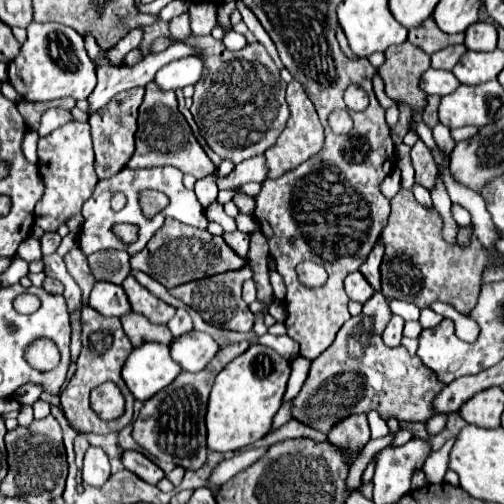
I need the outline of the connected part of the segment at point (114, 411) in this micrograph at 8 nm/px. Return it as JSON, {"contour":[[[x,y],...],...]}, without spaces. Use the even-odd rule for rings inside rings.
{"contour":[[[104,382],[90,394],[92,410],[104,420],[116,420],[124,414],[124,396],[114,382]]]}

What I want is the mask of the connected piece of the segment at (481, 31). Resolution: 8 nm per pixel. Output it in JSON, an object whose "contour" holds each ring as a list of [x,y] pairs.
{"contour":[[[476,22],[472,26],[468,26],[468,30],[464,32],[466,40],[464,44],[468,46],[468,50],[494,50],[496,42],[498,42],[498,32],[496,26],[490,22]]]}

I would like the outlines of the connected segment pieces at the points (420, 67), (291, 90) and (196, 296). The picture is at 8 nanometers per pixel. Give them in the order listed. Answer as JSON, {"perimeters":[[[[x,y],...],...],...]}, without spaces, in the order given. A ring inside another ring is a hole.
{"perimeters":[[[[404,42],[400,46],[390,46],[386,50],[386,62],[378,68],[378,74],[382,76],[384,84],[386,84],[386,94],[398,102],[398,104],[406,104],[412,108],[412,114],[416,110],[424,110],[426,108],[426,98],[424,92],[420,90],[420,76],[430,68],[430,56],[424,54],[424,50],[412,46],[410,42]]],[[[292,80],[288,84],[286,102],[288,102],[288,108],[290,108],[290,118],[288,118],[286,130],[282,130],[276,144],[272,148],[268,148],[266,154],[264,154],[266,156],[266,166],[268,166],[268,178],[278,178],[280,174],[286,174],[288,170],[294,170],[296,166],[300,166],[308,158],[316,156],[324,146],[324,128],[318,120],[318,114],[316,114],[316,108],[314,108],[312,100],[308,98],[308,94],[300,86],[300,82]]],[[[246,264],[240,270],[232,270],[232,272],[224,272],[224,274],[208,276],[204,280],[194,280],[194,282],[176,286],[170,290],[170,294],[182,300],[192,310],[196,310],[198,314],[202,314],[202,318],[212,326],[236,330],[236,332],[250,332],[254,324],[254,314],[250,312],[248,304],[242,298],[242,284],[248,278],[252,278],[252,268]]]]}

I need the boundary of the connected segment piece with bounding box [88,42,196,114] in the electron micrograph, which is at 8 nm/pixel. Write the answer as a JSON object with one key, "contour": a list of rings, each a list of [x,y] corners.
{"contour":[[[176,42],[164,52],[144,56],[144,60],[140,60],[136,66],[96,68],[98,84],[94,92],[88,96],[88,114],[94,114],[96,110],[100,110],[112,96],[116,96],[122,90],[130,90],[134,86],[146,86],[150,80],[154,80],[154,74],[162,66],[190,54],[196,54],[196,50],[192,50],[190,46],[184,46],[182,42]]]}

